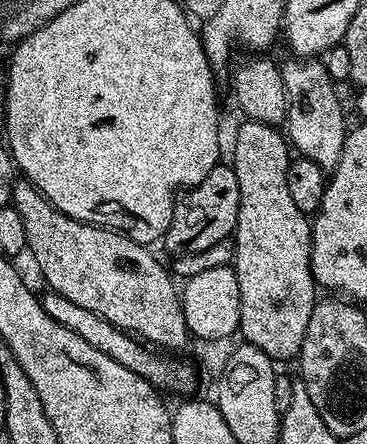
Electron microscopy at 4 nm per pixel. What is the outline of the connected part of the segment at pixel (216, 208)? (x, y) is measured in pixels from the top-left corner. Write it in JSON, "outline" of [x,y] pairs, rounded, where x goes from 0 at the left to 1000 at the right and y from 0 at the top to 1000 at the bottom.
{"outline":[[[616,367],[586,372],[580,385],[569,385],[569,394],[548,403],[548,412],[518,419],[480,450],[477,482],[455,514],[450,550],[469,561],[469,572],[485,574],[559,565],[559,556],[580,556],[580,547],[629,534],[646,502],[654,448],[657,430],[646,421],[638,378]]]}

